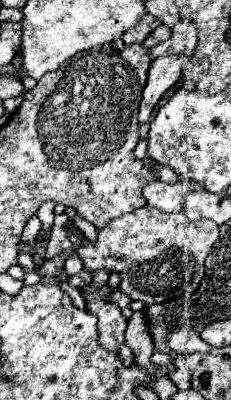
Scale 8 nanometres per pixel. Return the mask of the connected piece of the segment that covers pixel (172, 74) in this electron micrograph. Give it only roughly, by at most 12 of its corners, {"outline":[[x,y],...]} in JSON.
{"outline":[[160,56],[150,64],[140,122],[182,76],[188,56]]}

